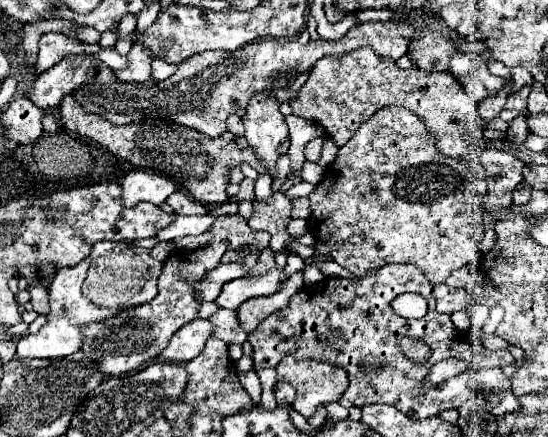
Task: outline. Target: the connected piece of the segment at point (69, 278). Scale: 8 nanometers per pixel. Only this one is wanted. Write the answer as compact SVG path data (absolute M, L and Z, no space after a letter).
M82 259L80 265L58 269L54 281L50 283L50 315L44 327L36 335L26 335L17 344L20 357L38 357L38 359L56 359L68 357L82 349L82 327L108 319L108 311L102 311L102 305L96 307L86 301L86 291L82 291L82 279L90 271L90 261Z

